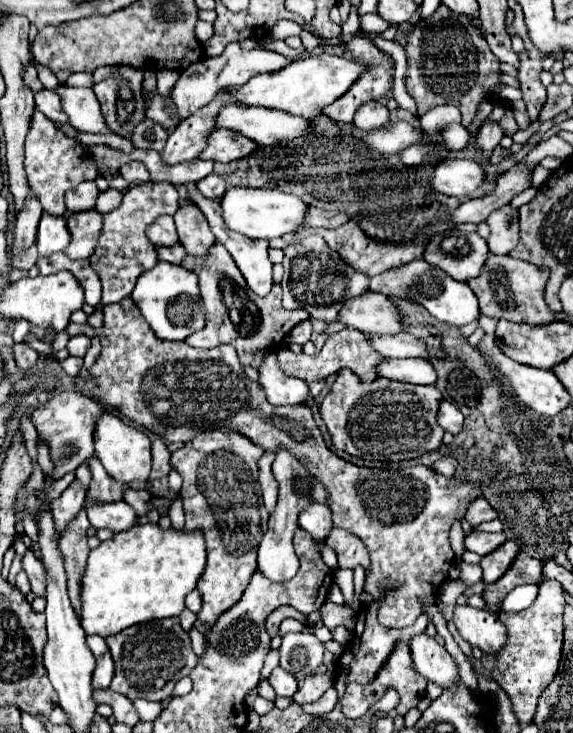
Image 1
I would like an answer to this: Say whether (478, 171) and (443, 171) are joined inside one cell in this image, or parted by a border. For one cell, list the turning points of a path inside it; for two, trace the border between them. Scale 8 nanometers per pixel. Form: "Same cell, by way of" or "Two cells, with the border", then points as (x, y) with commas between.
Same cell, by way of (460, 172)

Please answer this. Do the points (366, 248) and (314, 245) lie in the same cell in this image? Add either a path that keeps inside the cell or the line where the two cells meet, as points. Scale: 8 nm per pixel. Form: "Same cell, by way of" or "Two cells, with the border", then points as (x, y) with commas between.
Two cells, with the border (295, 242), (298, 243), (301, 239), (309, 237), (310, 234), (320, 235), (325, 240), (325, 243), (333, 251), (336, 251), (345, 263), (352, 267)

